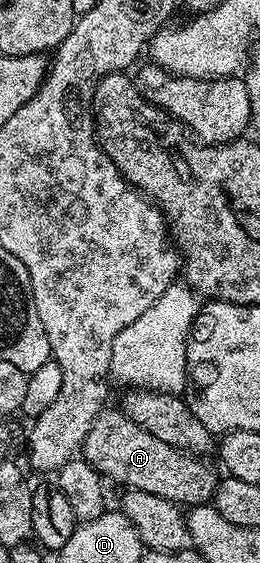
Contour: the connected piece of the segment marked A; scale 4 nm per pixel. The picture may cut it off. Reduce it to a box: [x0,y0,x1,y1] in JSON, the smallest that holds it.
[81,409,220,508]

